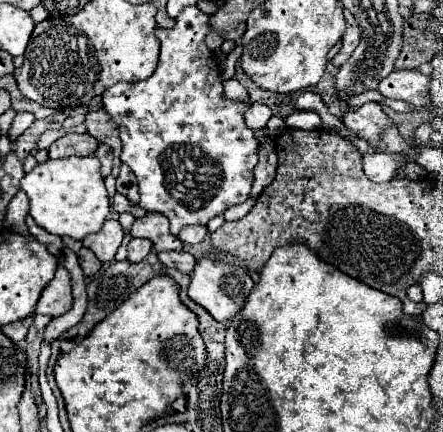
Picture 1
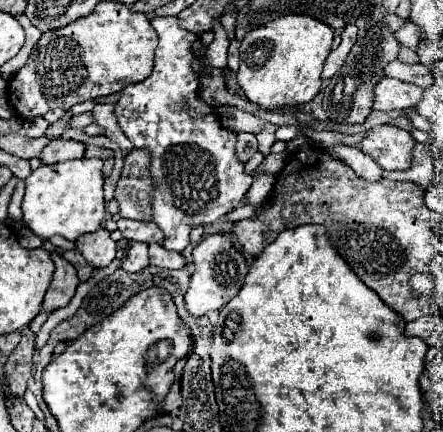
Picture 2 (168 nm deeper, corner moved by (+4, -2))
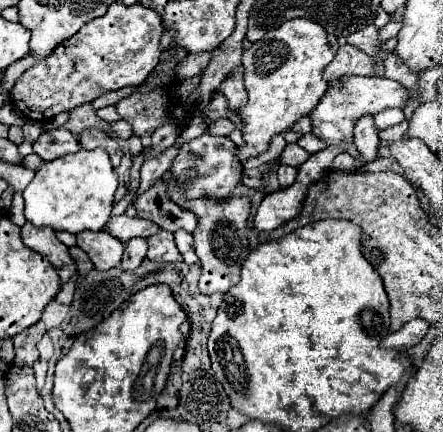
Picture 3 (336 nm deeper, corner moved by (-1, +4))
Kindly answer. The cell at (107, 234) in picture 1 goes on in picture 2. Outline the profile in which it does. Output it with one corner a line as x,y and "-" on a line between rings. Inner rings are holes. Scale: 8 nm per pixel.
104,227
78,237
76,247
94,269
110,265
116,257
116,243
110,239
110,231

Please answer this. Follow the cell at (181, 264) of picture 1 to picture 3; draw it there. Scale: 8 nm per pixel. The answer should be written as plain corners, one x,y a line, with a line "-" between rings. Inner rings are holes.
159,231
159,233
151,235
147,239
147,243
149,243
149,251
147,251
147,259
149,261
159,261
159,263
183,261
183,257
179,257
179,249
175,245
173,233

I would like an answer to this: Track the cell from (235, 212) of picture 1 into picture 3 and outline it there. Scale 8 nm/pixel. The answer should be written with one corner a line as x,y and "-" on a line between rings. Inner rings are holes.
237,67
235,71
231,71
225,77
225,81
219,87
219,93
223,93
227,97
229,109
233,113
237,113
237,109
247,103
247,91
245,91
245,85
243,85
243,67

